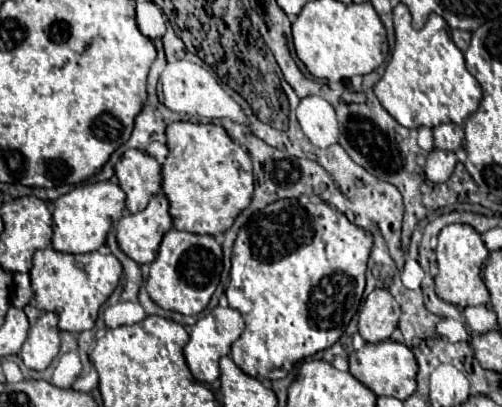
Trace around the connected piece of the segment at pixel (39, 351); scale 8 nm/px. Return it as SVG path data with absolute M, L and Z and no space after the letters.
M43 312L31 326L29 336L21 350L21 360L27 368L45 370L59 352L59 328L57 314Z

